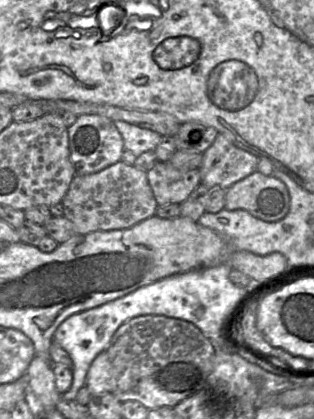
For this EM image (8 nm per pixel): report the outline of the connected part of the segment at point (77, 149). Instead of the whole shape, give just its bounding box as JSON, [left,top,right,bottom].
[68,115,124,175]

